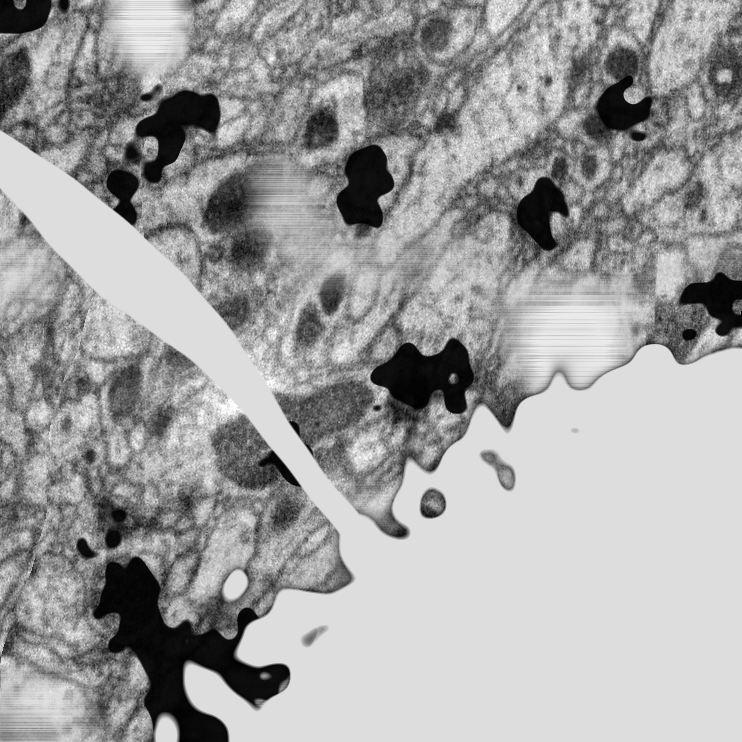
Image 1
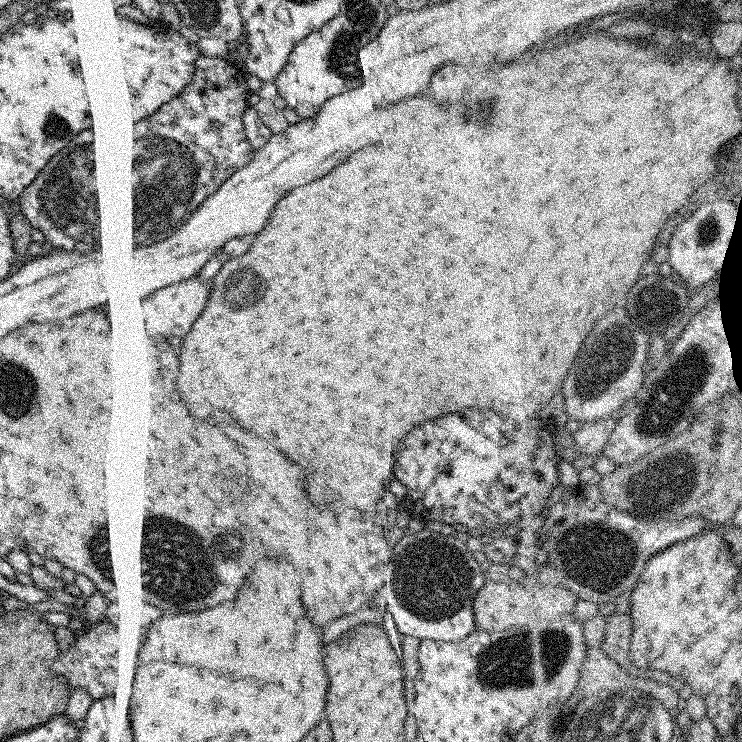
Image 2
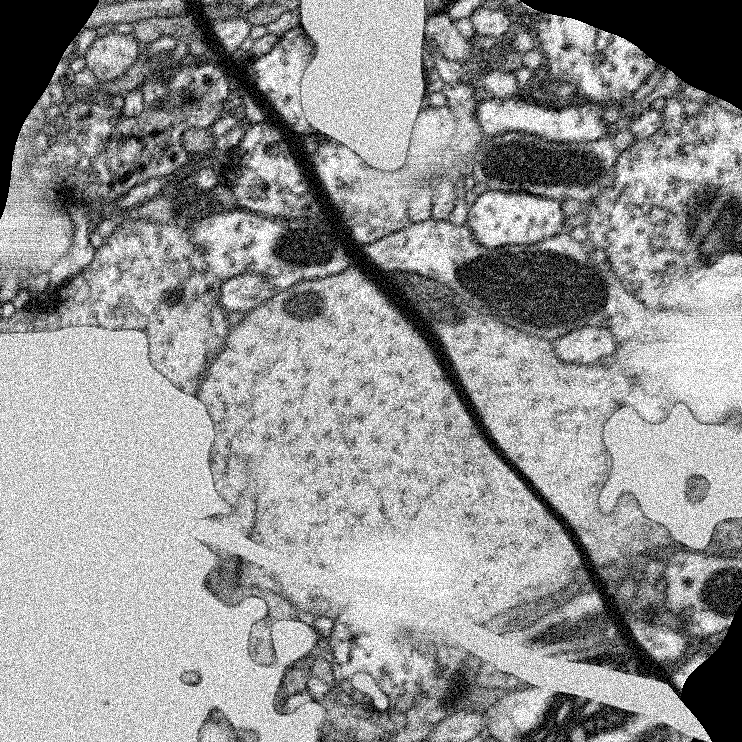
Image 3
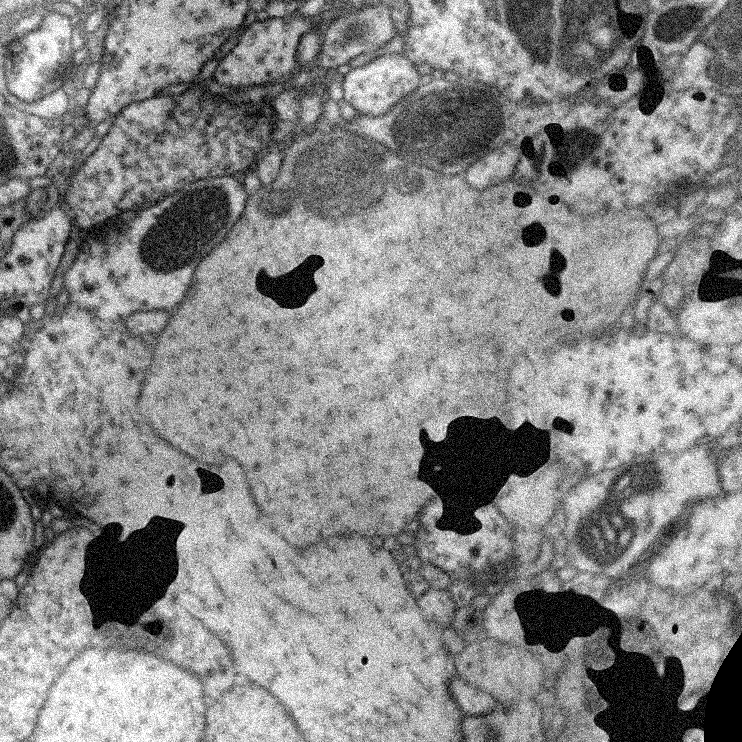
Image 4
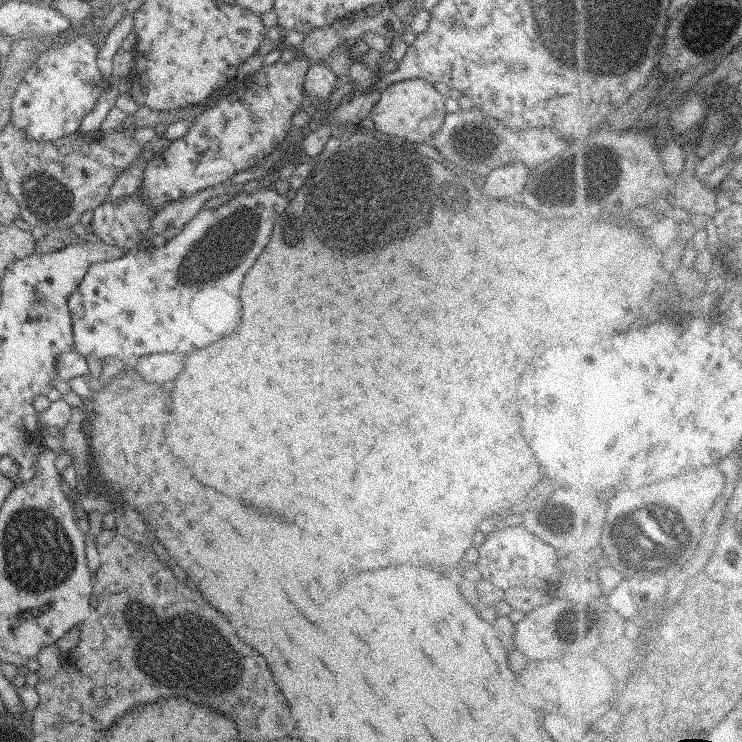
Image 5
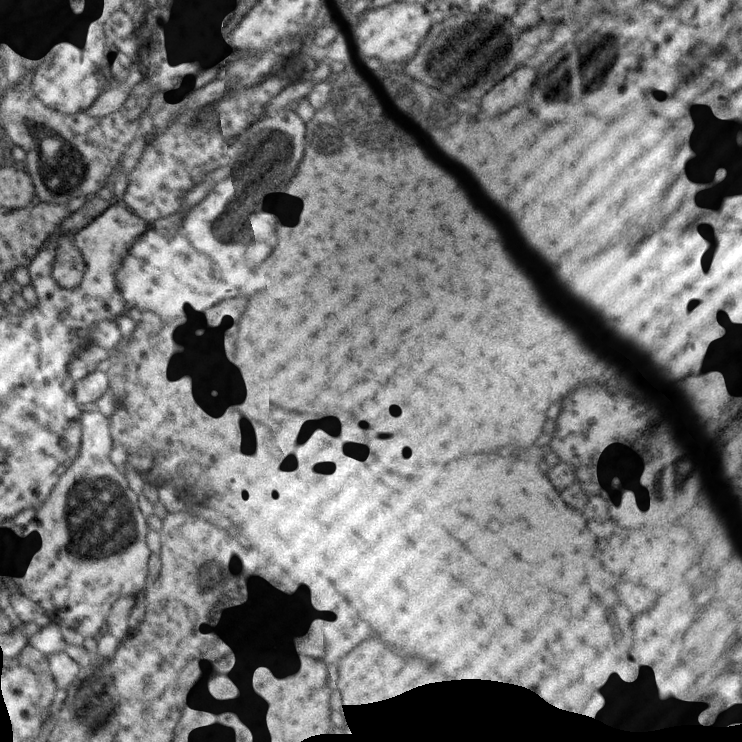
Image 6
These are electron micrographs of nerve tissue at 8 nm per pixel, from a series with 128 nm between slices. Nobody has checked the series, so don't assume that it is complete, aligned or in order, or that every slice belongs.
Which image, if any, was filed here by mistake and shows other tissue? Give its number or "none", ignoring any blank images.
1

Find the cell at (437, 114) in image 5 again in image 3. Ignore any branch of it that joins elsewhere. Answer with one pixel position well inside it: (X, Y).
(497, 219)

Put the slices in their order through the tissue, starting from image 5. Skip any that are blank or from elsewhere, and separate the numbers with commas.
5, 6, 4, 3, 2

